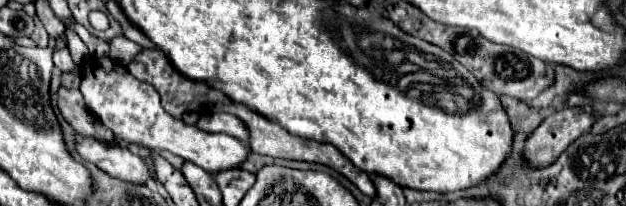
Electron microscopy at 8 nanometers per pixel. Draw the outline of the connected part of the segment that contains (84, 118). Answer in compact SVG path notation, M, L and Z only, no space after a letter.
M59 88L57 92L57 108L61 112L61 116L75 128L77 134L83 136L95 136L101 138L105 142L115 140L115 136L103 126L103 124L95 124L95 116L87 110L83 96L79 90L67 90L67 88Z

